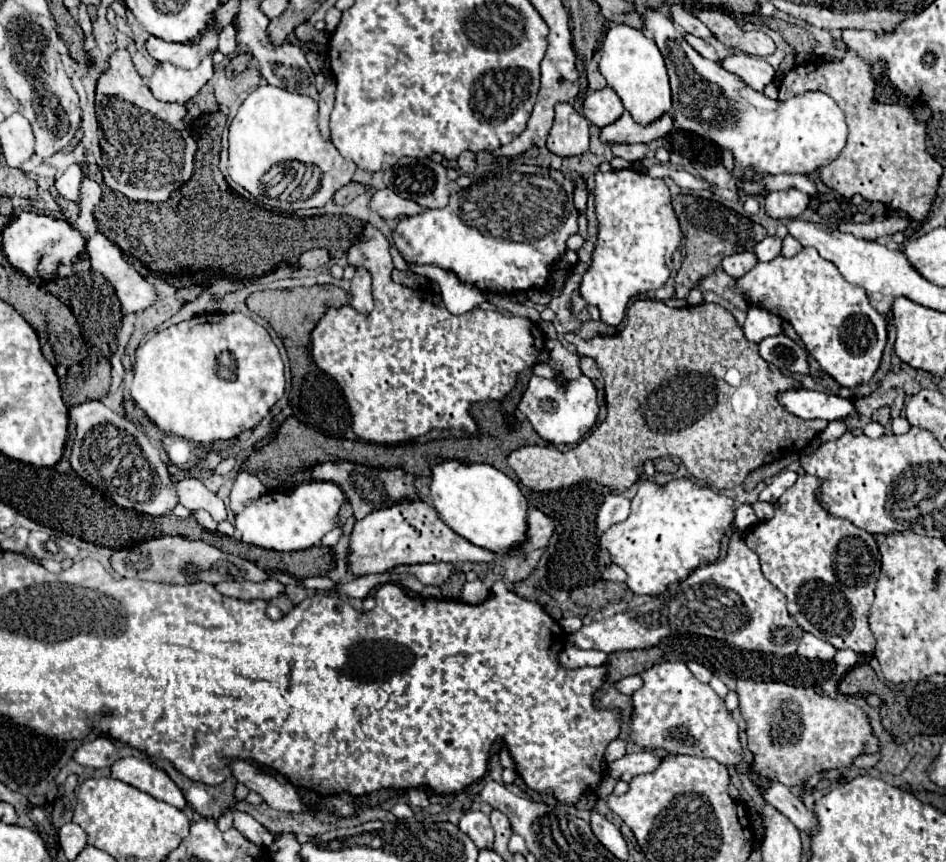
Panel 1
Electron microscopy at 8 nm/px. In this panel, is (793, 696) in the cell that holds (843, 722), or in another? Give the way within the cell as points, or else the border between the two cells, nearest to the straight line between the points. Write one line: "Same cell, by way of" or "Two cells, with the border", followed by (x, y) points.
Same cell, by way of (831, 720)

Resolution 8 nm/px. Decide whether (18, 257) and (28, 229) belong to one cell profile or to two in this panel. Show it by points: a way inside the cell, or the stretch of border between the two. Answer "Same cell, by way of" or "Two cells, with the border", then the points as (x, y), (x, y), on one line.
Same cell, by way of (25, 243)

